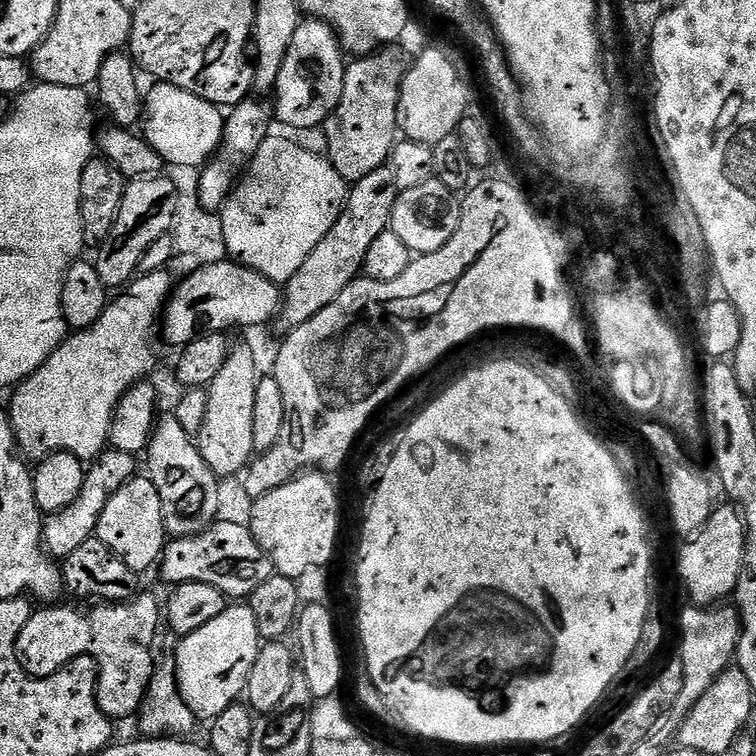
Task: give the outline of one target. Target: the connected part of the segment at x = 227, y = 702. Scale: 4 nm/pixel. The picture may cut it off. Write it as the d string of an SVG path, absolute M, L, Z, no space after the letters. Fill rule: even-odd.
M233 603L222 610L218 618L206 622L206 626L194 630L179 643L174 663L182 702L190 706L197 721L214 721L222 710L237 703L248 687L250 670L262 647L258 622L254 622L254 610L247 603Z

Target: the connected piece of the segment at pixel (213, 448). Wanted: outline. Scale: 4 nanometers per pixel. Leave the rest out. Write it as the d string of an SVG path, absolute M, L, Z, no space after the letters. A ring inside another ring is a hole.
M240 344L229 351L218 374L214 374L212 381L206 385L206 422L202 422L202 430L195 433L194 443L206 465L219 478L239 477L253 459L254 390L257 379L256 356L246 345Z

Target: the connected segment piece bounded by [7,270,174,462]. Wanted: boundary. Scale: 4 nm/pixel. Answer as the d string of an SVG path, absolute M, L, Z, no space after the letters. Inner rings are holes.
M165 270L163 272L146 272L137 275L135 279L133 279L131 283L117 295L121 296L118 297L117 300L115 297L115 299L109 303L108 307L104 309L104 313L100 315L98 322L94 322L89 328L73 331L67 339L61 342L61 344L51 352L48 356L48 361L46 361L37 372L30 373L27 378L15 385L14 391L11 393L11 395L13 394L12 404L9 403L7 409L8 416L12 420L12 429L16 435L16 443L25 457L31 458L31 456L33 456L33 461L39 462L43 460L44 457L49 456L51 452L69 452L70 454L77 456L79 460L91 462L109 447L108 431L110 430L110 422L112 421L112 415L116 409L116 403L131 384L143 381L145 377L147 377L144 375L146 375L156 364L156 352L152 349L152 339L154 339L155 336L158 336L158 321L161 319L164 305L168 297L172 295L174 279L172 280L170 273L171 271Z

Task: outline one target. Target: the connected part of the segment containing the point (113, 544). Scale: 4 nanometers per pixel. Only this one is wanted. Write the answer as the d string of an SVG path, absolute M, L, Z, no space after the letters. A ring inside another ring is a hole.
M137 474L131 480L127 480L119 490L106 502L106 510L98 518L95 539L100 540L130 570L137 574L143 574L147 568L155 569L158 561L164 554L166 533L164 531L162 501L155 489L154 482L147 475Z

